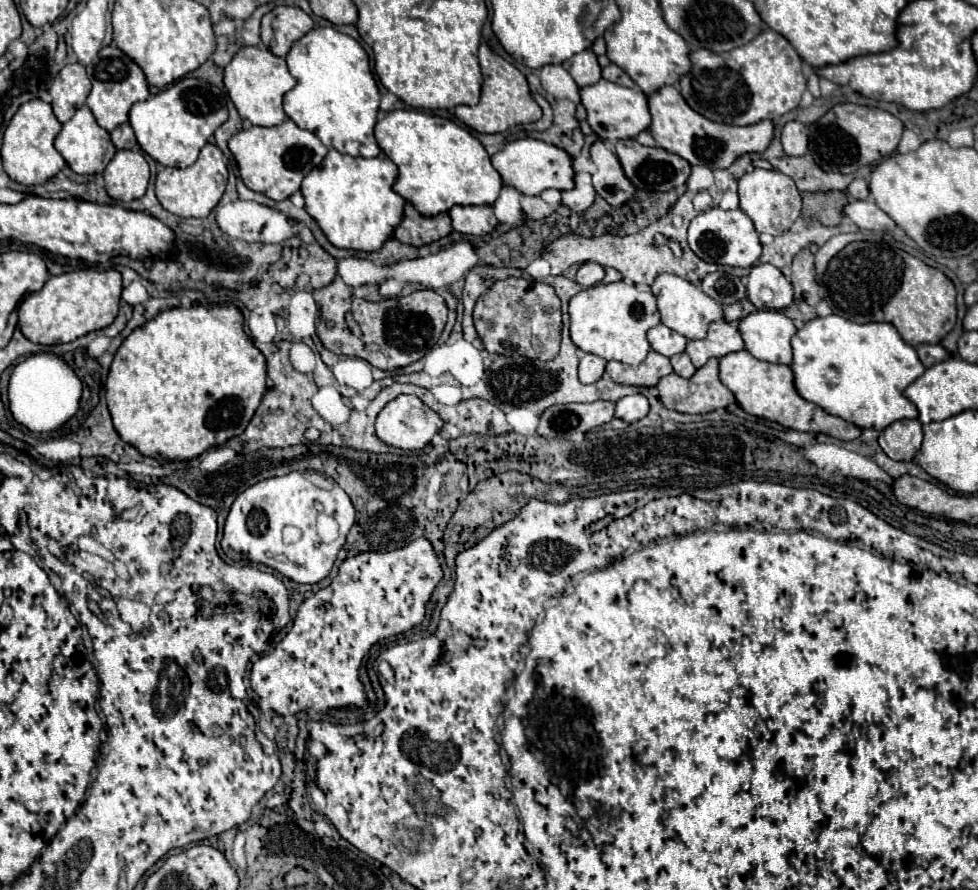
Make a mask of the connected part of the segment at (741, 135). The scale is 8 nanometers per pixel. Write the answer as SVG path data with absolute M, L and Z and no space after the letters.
M663 86L657 94L649 96L649 108L651 108L649 132L657 140L657 146L673 154L679 154L693 166L703 164L711 170L729 168L743 154L751 154L751 152L763 154L769 148L773 140L773 132L775 132L773 120L761 120L749 126L731 126L731 124L711 122L705 116L697 114L685 102L677 86Z

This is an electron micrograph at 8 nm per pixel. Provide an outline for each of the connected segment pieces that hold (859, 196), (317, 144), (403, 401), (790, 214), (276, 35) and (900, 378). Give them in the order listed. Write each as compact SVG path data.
M857 178L857 180L853 180L851 184L849 184L849 188L847 188L847 194L849 194L849 198L855 198L855 200L865 200L865 198L869 198L869 184L867 184L867 180L861 180L861 178Z
M285 120L281 126L273 128L251 126L241 130L241 134L229 138L229 150L239 164L245 186L271 200L287 200L293 192L297 192L303 178L317 168L329 152L329 148L313 132L299 128L293 120Z
M401 394L397 396L395 400L391 400L377 416L377 422L375 422L375 430L377 430L377 436L389 444L389 446L395 446L395 448L403 448L403 450L419 450L423 446L427 446L431 442L431 438L441 430L443 422L439 420L439 416L427 408L427 414L423 410L423 402L417 398L417 396L407 396L407 394Z
M755 168L753 172L747 172L739 180L739 208L753 220L757 232L767 232L767 234L783 234L789 230L789 226L799 218L801 214L801 192L797 190L795 182L777 172L777 170L759 170Z
M277 6L261 20L261 42L275 54L287 56L291 46L313 30L313 20L297 6Z
M825 316L825 318L815 318L807 322L793 338L793 374L795 374L795 386L797 392L821 406L825 412L839 416L847 422L853 422L859 428L875 428L875 430L885 430L891 422L905 420L905 418L919 418L917 408L913 406L911 400L903 396L903 390L915 382L923 372L925 366L921 364L915 348L907 344L897 328L893 324L885 322L869 322L869 324L857 324L851 320L845 320L841 316Z

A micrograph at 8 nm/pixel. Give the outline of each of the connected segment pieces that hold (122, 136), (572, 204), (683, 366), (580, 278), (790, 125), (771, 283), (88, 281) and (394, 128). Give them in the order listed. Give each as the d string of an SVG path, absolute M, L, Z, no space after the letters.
M129 122L117 126L113 132L111 132L111 140L115 144L117 150L125 150L125 148L137 148L137 140L135 140L135 132L131 128Z
M577 172L575 174L575 188L563 192L563 204L573 212L585 212L595 200L595 190L591 184L591 174Z
M681 352L681 354L675 354L673 358L671 358L671 364L673 364L673 370L679 374L679 376L683 376L683 378L691 378L693 374L695 374L695 366L693 366L693 362L691 362L691 358L689 358L689 354L687 352Z
M583 262L579 266L579 270L577 270L577 278L575 280L589 288L589 286L599 284L603 280L603 276L605 276L605 268L601 264L597 264L597 262Z
M787 122L781 130L781 144L789 156L803 156L807 152L807 126L801 122Z
M757 264L747 276L747 298L757 308L785 308L793 302L791 282L771 264Z
M93 268L75 270L61 276L51 276L43 290L25 296L19 304L19 328L31 342L37 344L61 344L73 342L89 332L101 330L113 324L121 302L121 274L117 270L97 272Z
M393 110L385 118L381 118L375 126L375 138L381 150L397 164L399 176L393 186L393 190L403 196L407 202L411 202L417 212L423 216L437 216L443 212L449 212L453 206L483 206L493 204L499 198L499 192L503 188L503 180L499 172L491 164L491 156L485 152L483 144L463 126L433 116L429 112L421 110Z

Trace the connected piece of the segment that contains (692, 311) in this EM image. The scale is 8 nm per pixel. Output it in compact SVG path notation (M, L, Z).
M675 274L657 276L657 280L653 282L651 290L653 290L655 298L657 298L657 308L659 308L659 314L661 314L661 322L667 328L683 334L689 340L705 338L709 324L723 320L723 306L717 300L709 298L695 284L683 280L679 276L675 276Z

